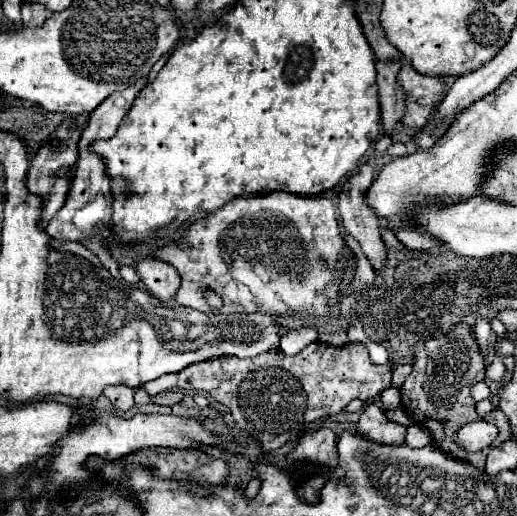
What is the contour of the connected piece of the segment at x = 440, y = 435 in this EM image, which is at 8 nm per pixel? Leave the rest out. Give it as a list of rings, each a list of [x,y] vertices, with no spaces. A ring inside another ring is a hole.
[[[458,325],[450,335],[434,337],[426,343],[418,343],[414,351],[414,369],[406,377],[400,393],[402,407],[410,415],[410,419],[428,431],[432,437],[432,445],[442,453],[460,459],[478,471],[484,469],[488,449],[478,453],[468,453],[454,443],[454,433],[458,427],[480,419],[476,415],[476,401],[470,397],[470,389],[474,383],[484,379],[486,361],[478,351],[476,337],[466,325]]]

